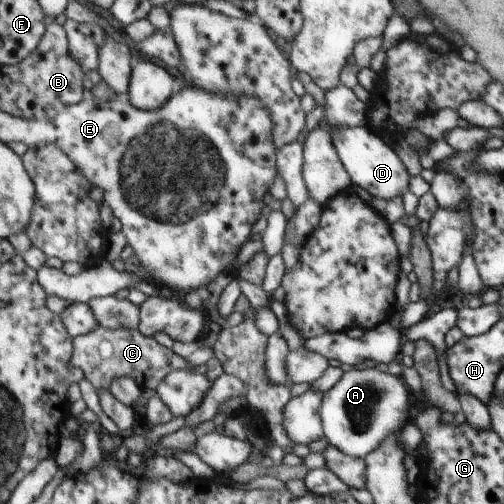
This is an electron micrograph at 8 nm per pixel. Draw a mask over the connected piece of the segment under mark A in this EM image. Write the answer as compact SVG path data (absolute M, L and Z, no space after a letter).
M383 367L344 368L340 380L325 393L320 409L326 440L348 456L364 459L385 440L385 436L399 432L408 421L408 391L401 376L393 376Z

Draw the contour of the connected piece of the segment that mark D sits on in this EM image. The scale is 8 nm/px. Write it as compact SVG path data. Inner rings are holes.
M333 127L333 142L347 169L351 184L366 190L373 199L392 199L408 190L410 175L383 138L377 136L369 127Z

